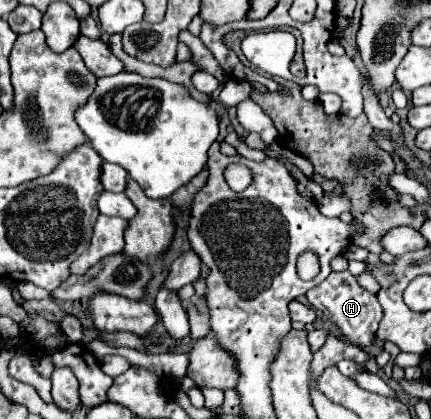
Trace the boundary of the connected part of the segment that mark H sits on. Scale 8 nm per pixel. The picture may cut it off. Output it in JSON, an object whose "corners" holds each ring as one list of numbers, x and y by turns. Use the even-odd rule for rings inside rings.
{"corners":[[342,271,342,273,330,273,320,285,312,287,310,291,306,291,306,299,308,303,322,311,332,323,336,323,340,327,340,331,356,345,370,345,374,341,378,323,382,319,382,307,376,299,376,295,368,293,366,289,362,289,356,281,356,277,350,271]]}

